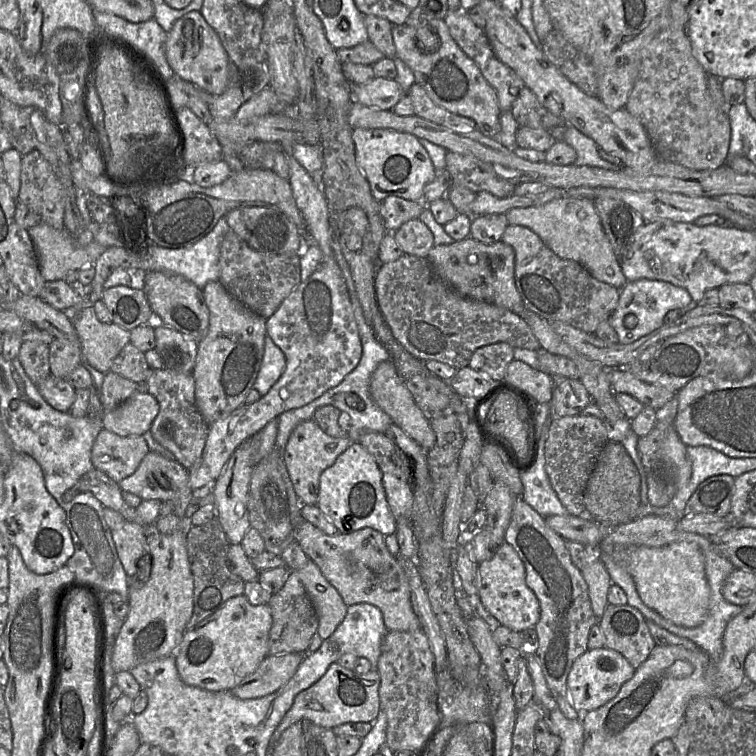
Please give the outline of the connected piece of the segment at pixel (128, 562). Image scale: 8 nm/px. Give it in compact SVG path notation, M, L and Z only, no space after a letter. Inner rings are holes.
M125 521L122 527L111 532L126 574L129 577L135 576L141 564L145 570L147 563L142 561L142 557L149 554L147 528L138 523Z

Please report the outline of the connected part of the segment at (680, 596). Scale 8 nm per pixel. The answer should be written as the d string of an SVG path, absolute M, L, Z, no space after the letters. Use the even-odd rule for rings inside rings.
M675 542L661 547L619 545L610 557L632 577L642 601L664 619L687 628L697 627L707 619L710 587L704 554L697 544Z

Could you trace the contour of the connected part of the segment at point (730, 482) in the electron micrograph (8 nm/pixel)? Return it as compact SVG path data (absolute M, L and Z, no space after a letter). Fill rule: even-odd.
M716 475L700 483L684 509L684 515L694 513L730 516L735 478Z

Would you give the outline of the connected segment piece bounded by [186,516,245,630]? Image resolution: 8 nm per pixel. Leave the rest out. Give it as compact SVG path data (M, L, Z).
M215 516L209 522L192 526L187 534L187 552L194 580L193 612L187 630L213 615L227 600L244 593L245 582L228 566L227 553L231 543Z

